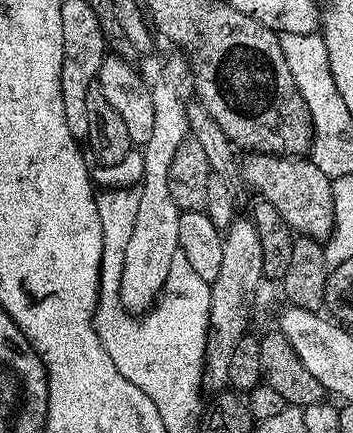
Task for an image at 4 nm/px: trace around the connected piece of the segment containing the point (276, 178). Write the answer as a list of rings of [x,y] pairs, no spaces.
[[[250,152],[241,159],[240,167],[243,183],[254,188],[267,205],[276,208],[295,233],[319,242],[328,240],[334,230],[332,180],[313,161],[304,156]]]

